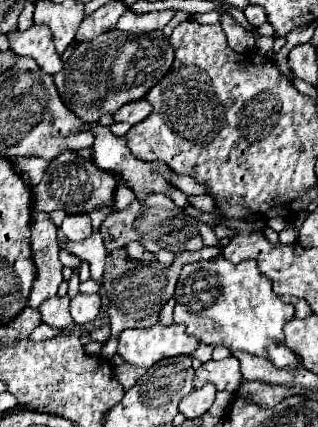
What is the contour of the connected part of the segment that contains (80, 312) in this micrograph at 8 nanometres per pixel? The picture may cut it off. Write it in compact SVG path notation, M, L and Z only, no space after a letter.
M78 294L70 300L70 314L76 324L92 322L100 312L100 296L98 294Z

